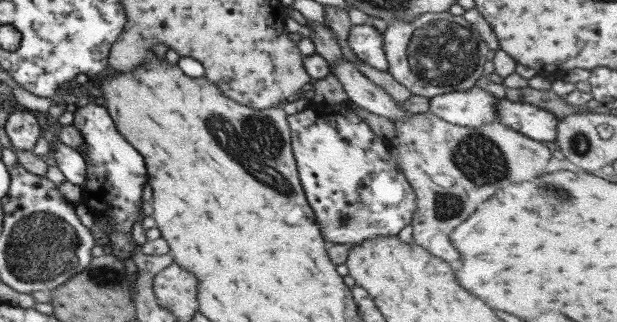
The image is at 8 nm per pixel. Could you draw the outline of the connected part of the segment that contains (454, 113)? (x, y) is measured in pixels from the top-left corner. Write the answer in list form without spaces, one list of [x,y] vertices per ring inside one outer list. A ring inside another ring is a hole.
[[[472,87],[458,92],[447,92],[430,98],[429,111],[445,122],[480,128],[498,123],[498,98],[481,87]]]

